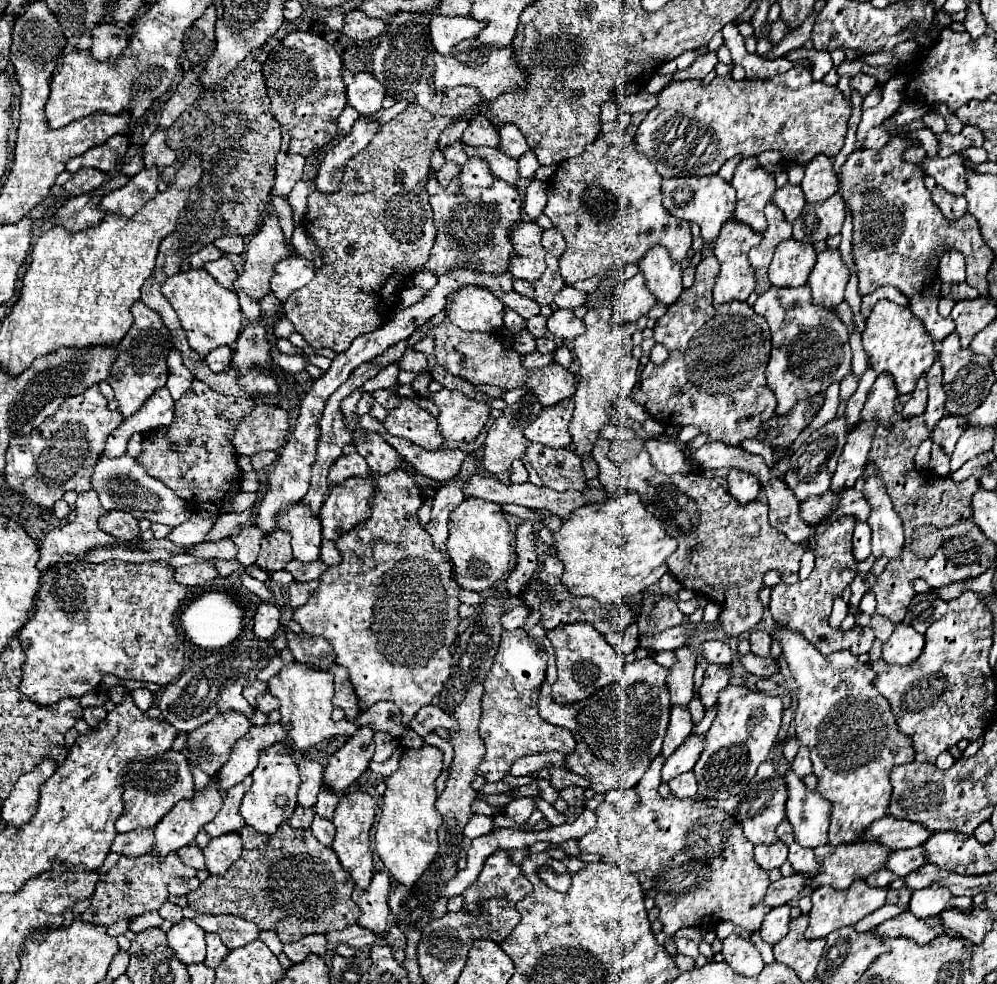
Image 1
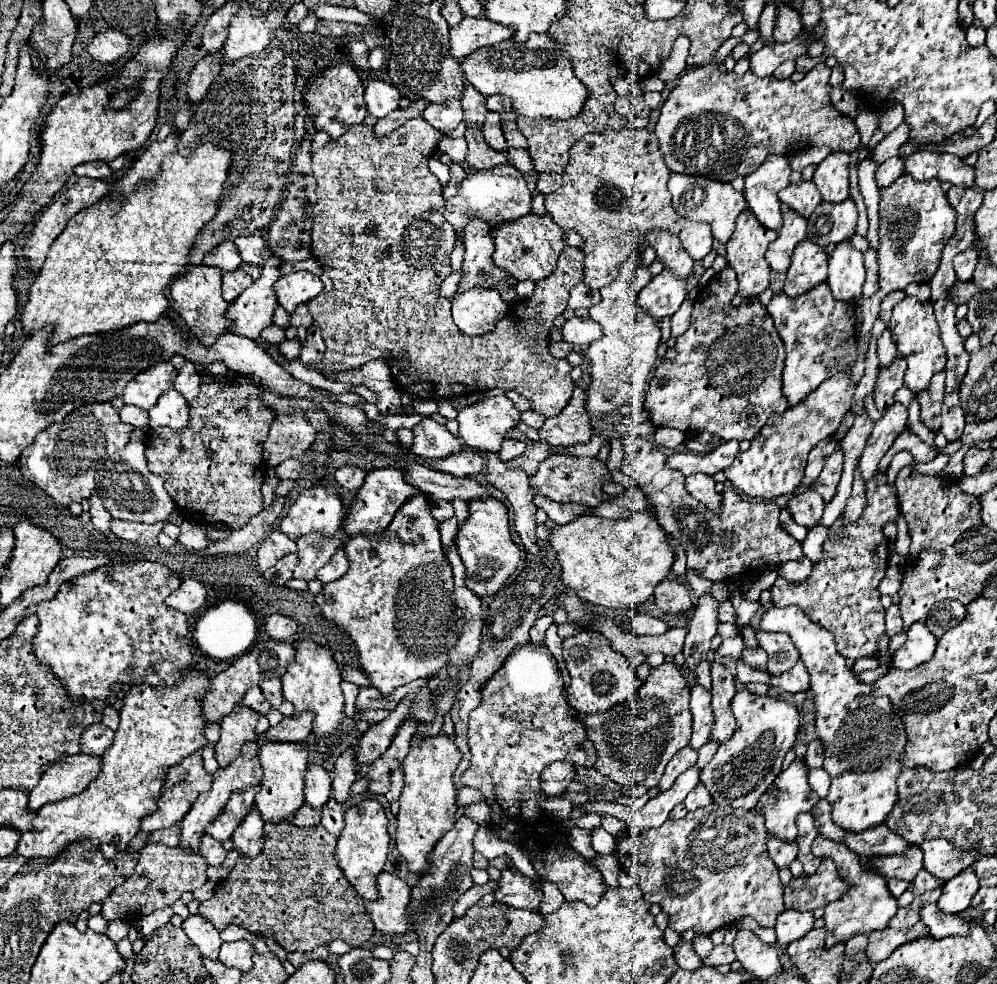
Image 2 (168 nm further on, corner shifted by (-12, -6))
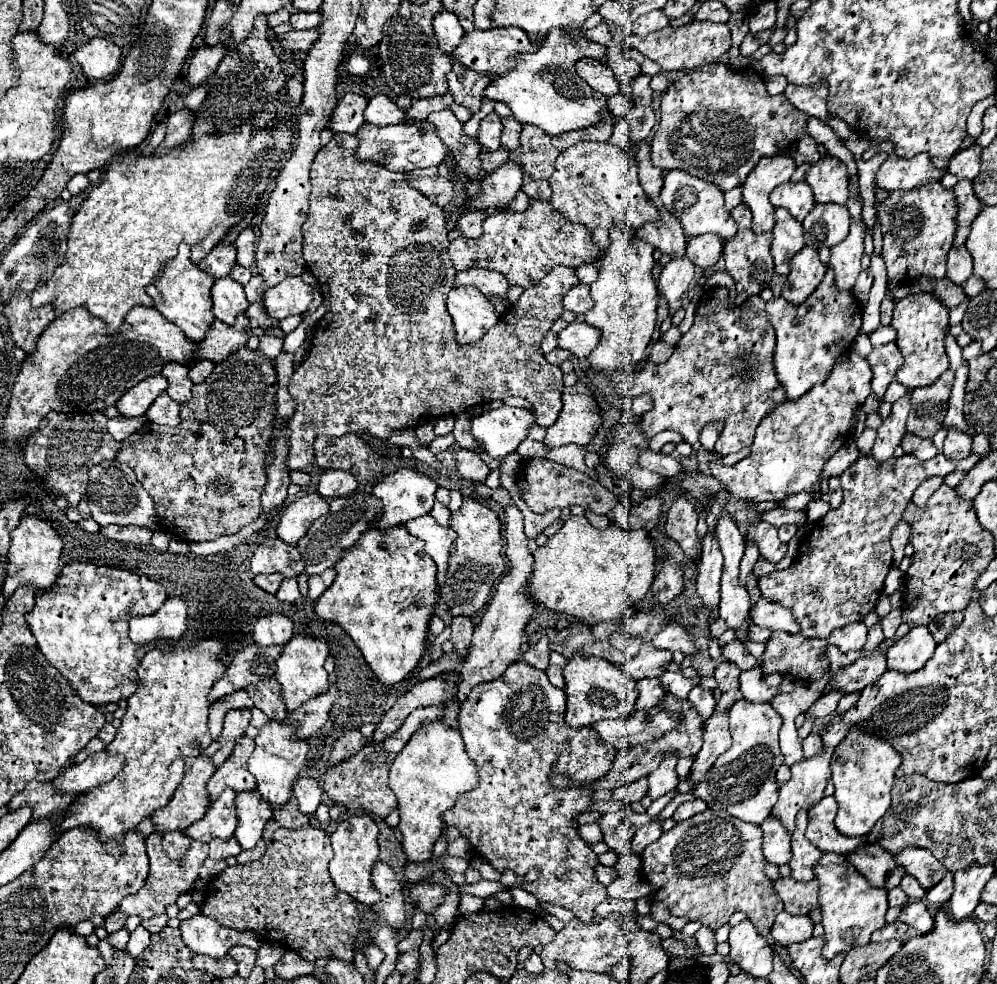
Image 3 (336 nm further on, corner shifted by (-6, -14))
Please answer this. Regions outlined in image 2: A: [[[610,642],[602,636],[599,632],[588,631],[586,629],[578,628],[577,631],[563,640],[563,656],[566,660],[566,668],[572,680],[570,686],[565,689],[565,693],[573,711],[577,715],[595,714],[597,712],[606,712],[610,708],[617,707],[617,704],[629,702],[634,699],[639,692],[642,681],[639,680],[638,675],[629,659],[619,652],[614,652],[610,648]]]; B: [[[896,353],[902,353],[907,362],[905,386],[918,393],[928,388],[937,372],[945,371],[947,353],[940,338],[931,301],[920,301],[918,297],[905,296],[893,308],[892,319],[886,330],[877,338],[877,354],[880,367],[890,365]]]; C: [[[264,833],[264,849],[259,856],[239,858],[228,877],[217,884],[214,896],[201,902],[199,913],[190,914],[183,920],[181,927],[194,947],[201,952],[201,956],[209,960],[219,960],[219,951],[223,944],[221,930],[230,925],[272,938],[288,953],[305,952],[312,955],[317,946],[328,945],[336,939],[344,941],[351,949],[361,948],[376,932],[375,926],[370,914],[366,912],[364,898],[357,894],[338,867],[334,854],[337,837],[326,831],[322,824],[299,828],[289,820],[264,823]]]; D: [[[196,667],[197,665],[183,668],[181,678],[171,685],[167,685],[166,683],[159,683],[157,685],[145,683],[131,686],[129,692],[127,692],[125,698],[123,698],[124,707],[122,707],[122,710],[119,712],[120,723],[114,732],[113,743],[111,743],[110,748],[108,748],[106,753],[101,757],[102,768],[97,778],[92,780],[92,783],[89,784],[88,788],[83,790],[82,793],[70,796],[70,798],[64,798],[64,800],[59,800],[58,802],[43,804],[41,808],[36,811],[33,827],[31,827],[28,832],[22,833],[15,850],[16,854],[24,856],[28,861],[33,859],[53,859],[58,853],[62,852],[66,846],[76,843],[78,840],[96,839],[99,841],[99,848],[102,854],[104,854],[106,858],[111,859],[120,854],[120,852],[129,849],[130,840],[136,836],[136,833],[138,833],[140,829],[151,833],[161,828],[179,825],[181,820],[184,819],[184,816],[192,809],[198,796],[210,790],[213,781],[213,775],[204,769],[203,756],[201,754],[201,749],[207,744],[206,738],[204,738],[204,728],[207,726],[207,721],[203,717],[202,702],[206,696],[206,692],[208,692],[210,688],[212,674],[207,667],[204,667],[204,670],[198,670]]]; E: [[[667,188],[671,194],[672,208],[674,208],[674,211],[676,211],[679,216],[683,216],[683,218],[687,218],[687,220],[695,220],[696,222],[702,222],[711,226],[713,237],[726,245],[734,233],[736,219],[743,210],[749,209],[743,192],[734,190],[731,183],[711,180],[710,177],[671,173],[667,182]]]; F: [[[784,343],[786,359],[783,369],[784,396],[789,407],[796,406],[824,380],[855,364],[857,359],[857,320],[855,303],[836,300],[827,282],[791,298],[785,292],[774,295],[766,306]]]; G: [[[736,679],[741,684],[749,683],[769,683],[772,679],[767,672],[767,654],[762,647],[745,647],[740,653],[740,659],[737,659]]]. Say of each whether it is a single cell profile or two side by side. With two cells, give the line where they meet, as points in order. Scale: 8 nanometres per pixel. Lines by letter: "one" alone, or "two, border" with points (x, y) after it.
A: one
B: two, border (889, 326), (890, 332), (894, 336), (897, 352)
C: two, border (199, 912), (209, 921), (220, 930)
D: two, border (200, 749), (184, 757), (167, 772), (157, 807), (141, 821), (141, 828)
E: one
F: one
G: two, border (738, 659), (754, 668), (765, 670)

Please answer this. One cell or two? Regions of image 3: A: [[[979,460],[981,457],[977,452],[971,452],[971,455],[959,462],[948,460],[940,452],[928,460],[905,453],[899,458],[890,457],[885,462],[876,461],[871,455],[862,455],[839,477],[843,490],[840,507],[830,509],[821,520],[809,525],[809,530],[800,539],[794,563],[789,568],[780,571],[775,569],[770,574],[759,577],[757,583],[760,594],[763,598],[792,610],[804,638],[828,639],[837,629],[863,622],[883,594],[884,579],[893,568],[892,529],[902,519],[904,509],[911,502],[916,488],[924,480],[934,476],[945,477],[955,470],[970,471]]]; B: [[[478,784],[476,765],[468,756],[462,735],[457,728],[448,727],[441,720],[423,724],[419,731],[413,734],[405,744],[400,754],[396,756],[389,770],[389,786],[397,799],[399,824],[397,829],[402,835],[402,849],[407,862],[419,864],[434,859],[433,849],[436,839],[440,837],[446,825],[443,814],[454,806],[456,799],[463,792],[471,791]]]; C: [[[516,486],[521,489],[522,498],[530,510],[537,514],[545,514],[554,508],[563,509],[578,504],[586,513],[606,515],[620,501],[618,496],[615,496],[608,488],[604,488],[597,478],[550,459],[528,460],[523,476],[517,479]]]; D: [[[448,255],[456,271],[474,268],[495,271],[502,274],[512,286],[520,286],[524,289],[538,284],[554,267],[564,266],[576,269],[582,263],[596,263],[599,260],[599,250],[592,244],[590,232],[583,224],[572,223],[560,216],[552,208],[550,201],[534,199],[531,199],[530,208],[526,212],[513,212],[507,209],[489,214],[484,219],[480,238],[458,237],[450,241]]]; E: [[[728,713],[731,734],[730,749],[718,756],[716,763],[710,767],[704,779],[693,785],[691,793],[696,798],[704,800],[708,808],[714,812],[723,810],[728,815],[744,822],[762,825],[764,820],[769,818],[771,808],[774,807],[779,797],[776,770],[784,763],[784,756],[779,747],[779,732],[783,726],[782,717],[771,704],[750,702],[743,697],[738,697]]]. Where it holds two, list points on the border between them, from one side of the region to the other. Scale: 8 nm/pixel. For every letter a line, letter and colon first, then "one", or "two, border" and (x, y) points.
A: one
B: one
C: one
D: one
E: one

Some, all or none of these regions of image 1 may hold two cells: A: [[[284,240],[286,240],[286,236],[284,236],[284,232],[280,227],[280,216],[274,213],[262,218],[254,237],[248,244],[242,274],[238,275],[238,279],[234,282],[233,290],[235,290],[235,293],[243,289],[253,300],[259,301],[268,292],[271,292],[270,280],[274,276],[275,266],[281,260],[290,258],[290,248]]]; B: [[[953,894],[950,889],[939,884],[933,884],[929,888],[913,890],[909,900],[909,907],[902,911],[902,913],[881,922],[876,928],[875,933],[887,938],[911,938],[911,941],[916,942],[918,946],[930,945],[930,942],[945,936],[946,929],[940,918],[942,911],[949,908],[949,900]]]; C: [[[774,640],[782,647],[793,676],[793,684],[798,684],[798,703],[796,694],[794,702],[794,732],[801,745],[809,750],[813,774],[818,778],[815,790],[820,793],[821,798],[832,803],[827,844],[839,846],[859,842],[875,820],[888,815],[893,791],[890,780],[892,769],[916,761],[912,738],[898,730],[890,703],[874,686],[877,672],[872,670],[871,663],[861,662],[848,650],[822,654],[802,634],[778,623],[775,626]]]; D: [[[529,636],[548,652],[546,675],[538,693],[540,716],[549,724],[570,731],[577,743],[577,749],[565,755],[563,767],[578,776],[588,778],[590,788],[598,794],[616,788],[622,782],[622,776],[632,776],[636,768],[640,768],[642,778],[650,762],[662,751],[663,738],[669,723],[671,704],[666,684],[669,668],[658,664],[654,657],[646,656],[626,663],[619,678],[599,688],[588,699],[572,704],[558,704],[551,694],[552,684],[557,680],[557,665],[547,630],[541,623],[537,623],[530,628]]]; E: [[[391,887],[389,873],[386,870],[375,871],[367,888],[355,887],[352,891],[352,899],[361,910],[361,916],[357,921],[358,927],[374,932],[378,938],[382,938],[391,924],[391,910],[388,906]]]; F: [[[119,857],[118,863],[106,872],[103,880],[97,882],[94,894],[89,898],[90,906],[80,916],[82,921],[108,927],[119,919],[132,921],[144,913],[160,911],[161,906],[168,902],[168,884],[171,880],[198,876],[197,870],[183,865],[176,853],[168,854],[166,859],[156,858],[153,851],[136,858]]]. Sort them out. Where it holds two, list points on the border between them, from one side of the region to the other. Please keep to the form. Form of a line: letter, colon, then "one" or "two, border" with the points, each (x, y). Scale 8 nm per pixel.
A: one
B: two, border (908, 908), (916, 917), (920, 918), (938, 915)
C: one
D: one
E: one
F: one

